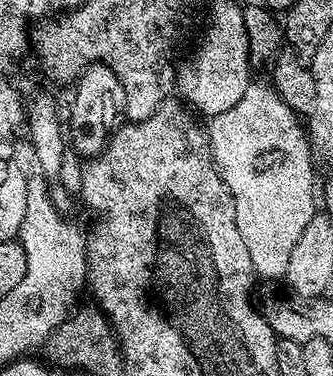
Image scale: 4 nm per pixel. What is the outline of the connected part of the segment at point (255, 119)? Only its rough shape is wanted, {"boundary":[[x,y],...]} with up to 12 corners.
{"boundary":[[255,81],[210,116],[255,274],[317,214],[304,124]]}

